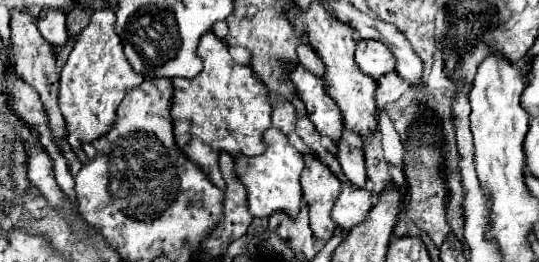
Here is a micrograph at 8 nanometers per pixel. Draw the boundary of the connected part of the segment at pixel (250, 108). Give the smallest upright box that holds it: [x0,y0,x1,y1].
[171,32,271,190]

